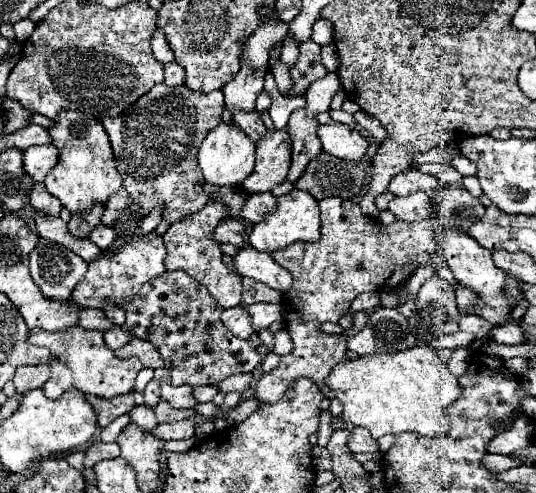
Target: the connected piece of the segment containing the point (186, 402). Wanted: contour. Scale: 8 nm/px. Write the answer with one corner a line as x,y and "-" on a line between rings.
154,369
154,379
160,383
160,399
168,401
172,407
190,409
192,405
196,405
192,397
192,387
190,385
180,385
180,387
170,385
170,377
166,369

